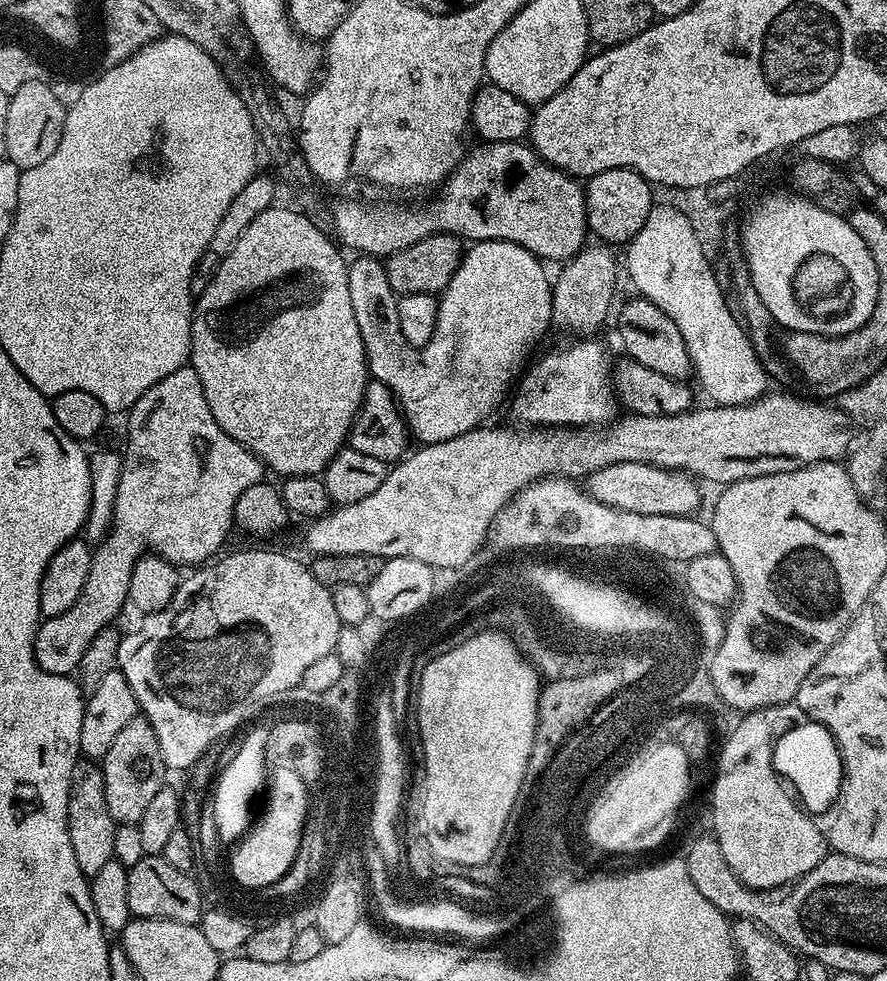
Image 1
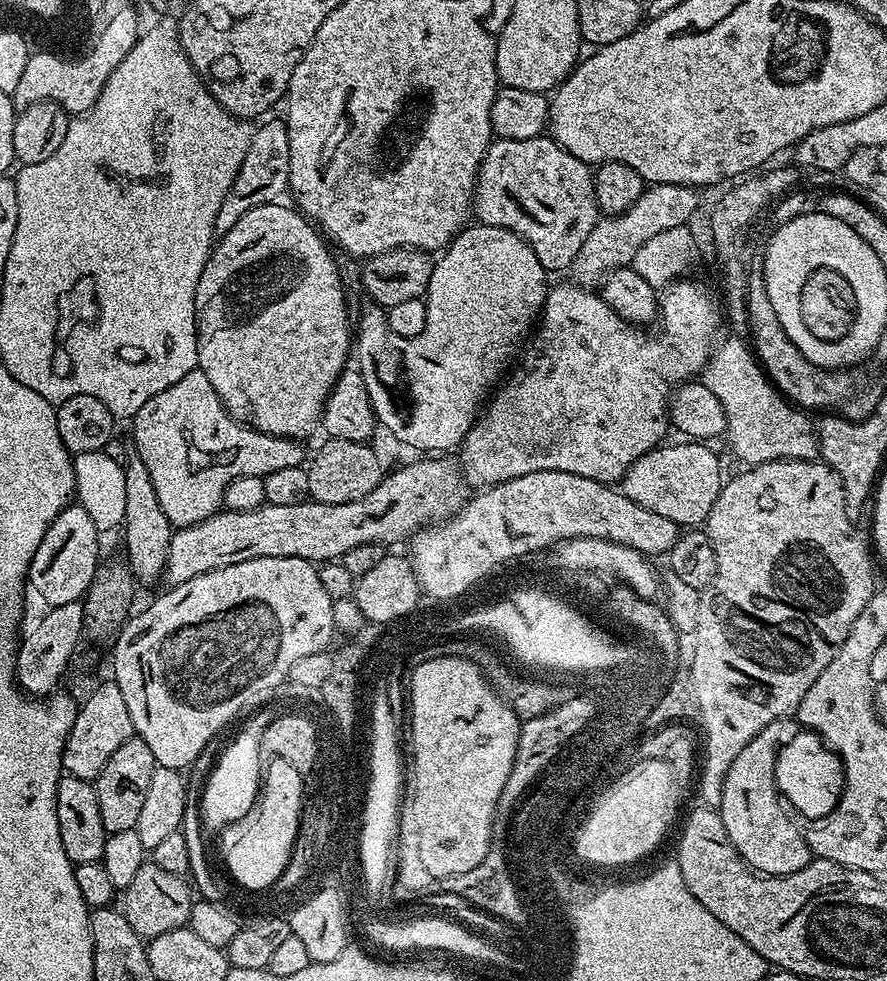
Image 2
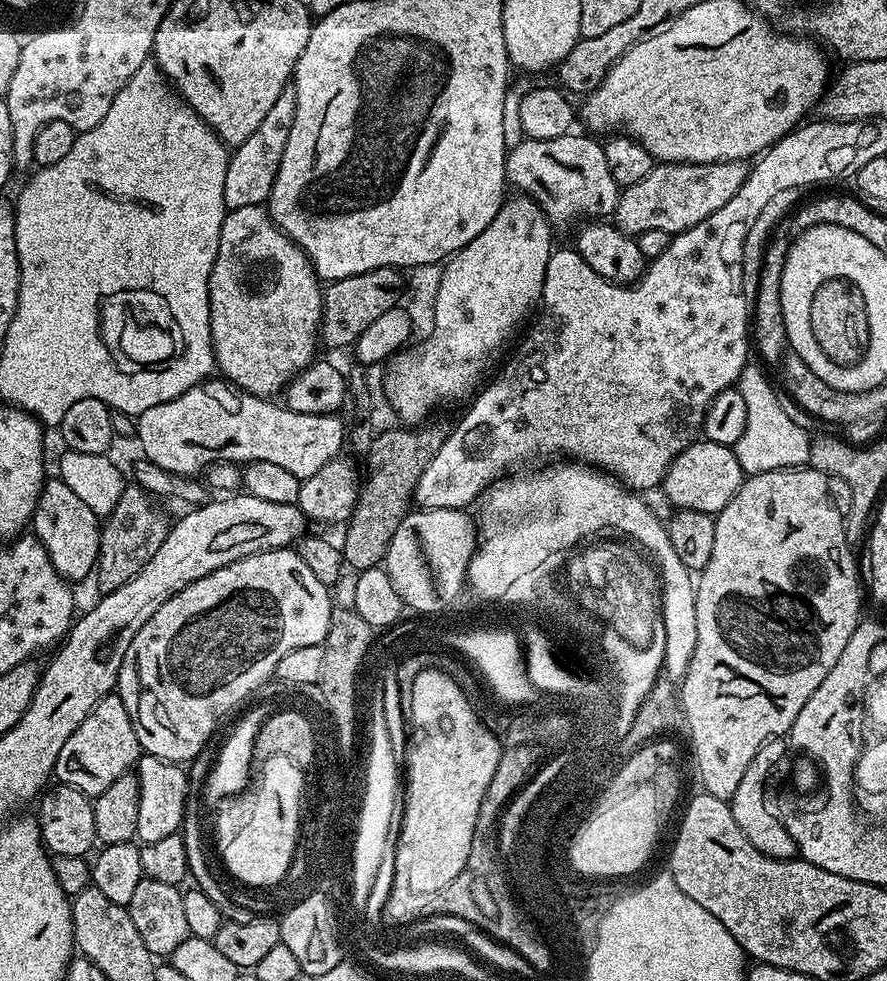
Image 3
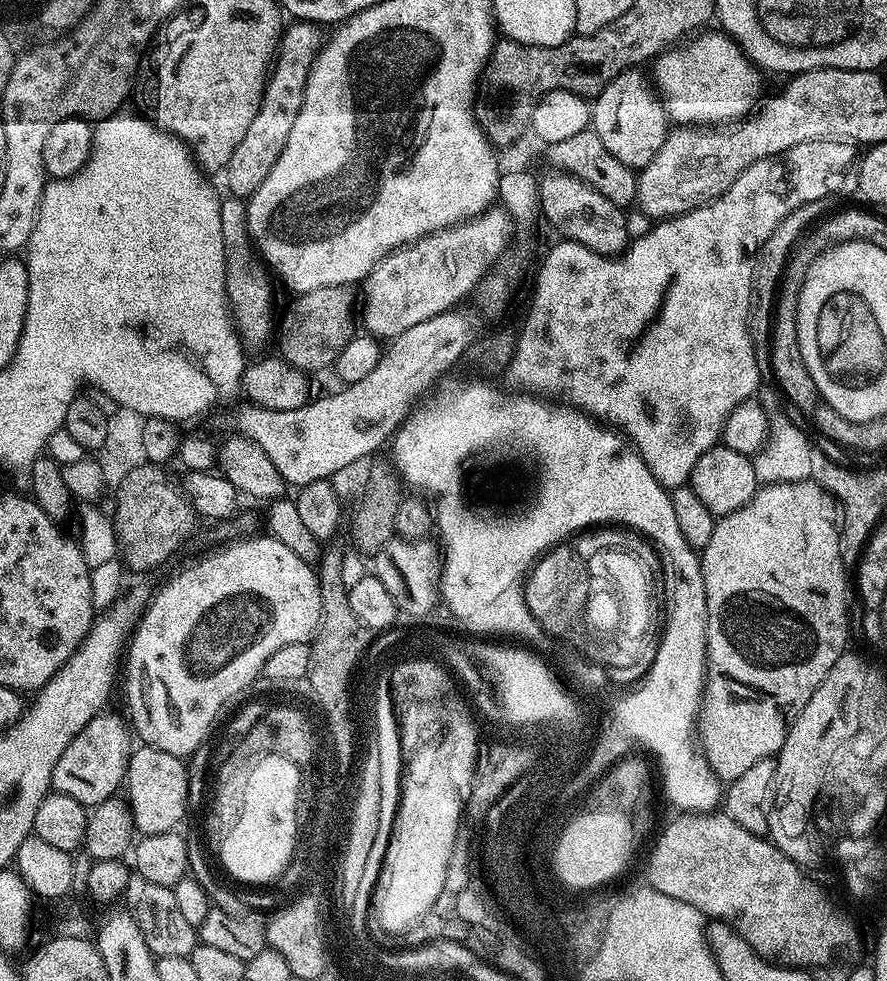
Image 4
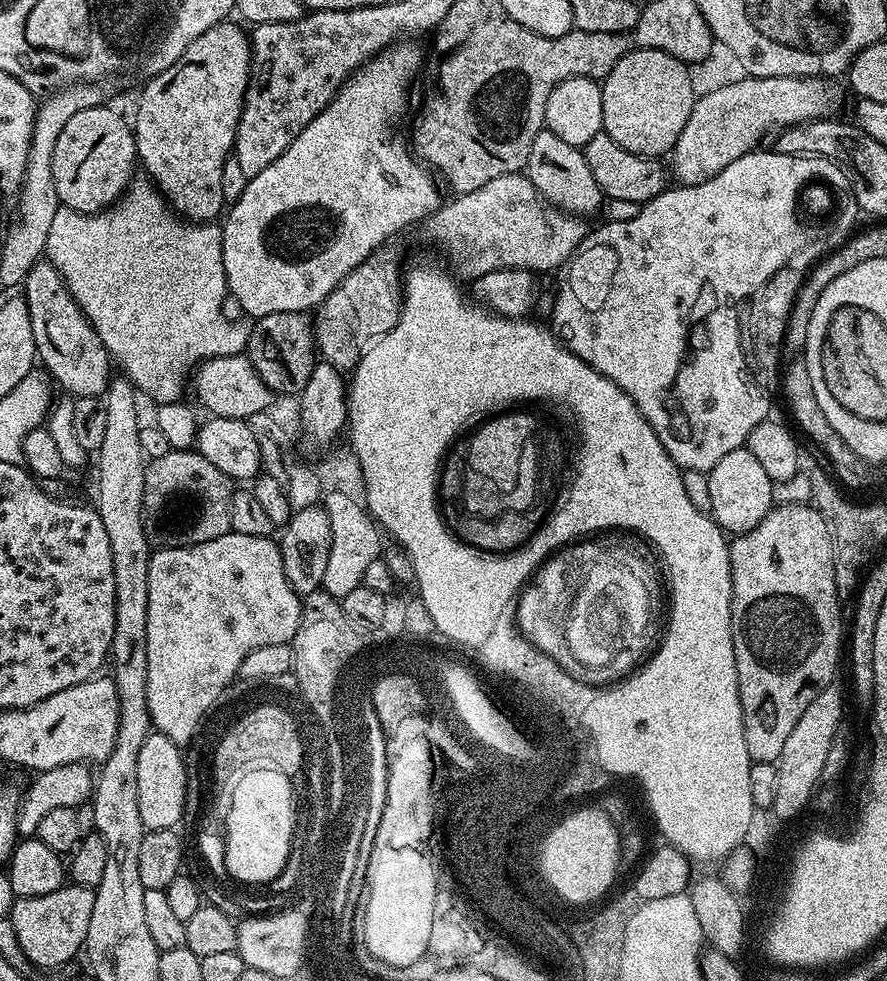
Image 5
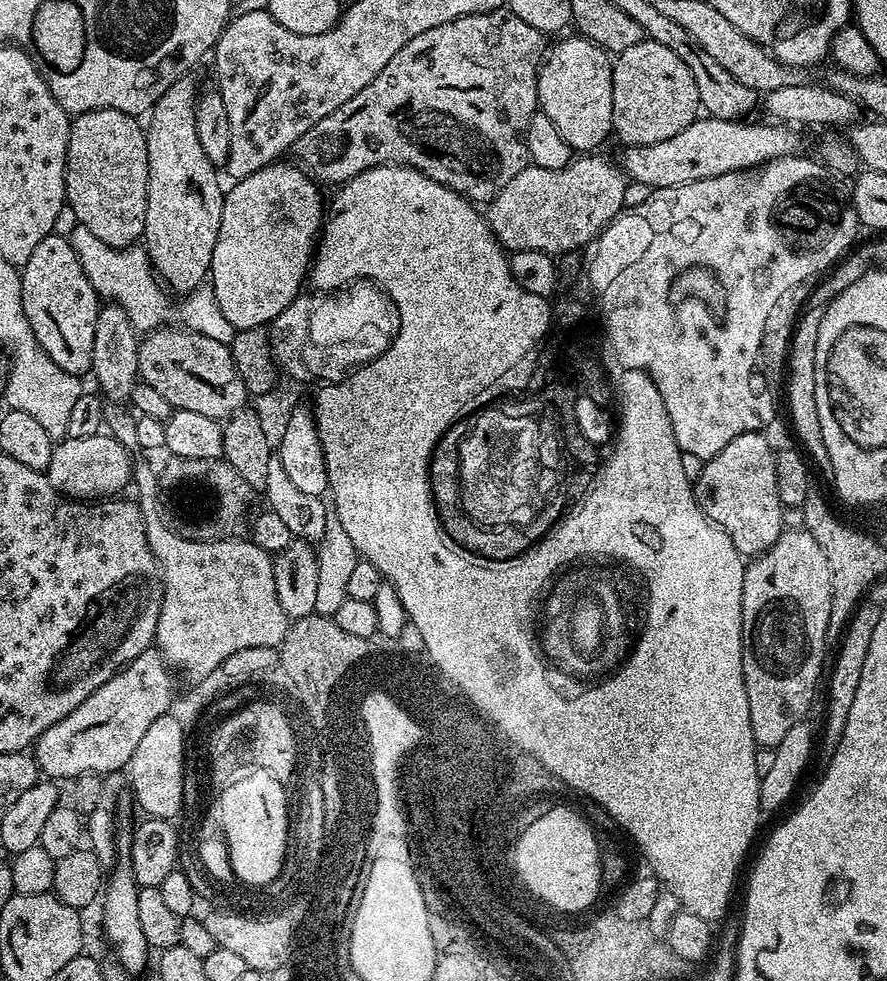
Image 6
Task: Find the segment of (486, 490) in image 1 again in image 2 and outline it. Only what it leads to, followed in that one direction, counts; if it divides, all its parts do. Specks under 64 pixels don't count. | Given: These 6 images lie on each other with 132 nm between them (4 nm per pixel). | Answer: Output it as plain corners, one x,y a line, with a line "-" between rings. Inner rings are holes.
420,458
387,473
366,498
345,504
305,502
298,506
265,503
254,510
221,510
189,528
178,528
169,542
163,579
175,586
215,568
225,568
254,558
302,558
332,562
363,544
396,546
399,539
448,519
465,503
465,477
455,459

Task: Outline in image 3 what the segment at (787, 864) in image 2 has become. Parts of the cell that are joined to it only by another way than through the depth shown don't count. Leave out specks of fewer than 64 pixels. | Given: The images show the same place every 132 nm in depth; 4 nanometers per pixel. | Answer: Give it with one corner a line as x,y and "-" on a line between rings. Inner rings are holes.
783,739
767,740
761,748
750,758
750,766
742,774
742,782
738,782
738,790
734,790
730,807
734,814
734,822
742,830
742,834
750,842
754,850
766,854
775,860
790,860
797,855
796,839
789,834
783,819
774,809
768,805
768,792
764,787
768,784
768,775
772,772
772,767
784,756

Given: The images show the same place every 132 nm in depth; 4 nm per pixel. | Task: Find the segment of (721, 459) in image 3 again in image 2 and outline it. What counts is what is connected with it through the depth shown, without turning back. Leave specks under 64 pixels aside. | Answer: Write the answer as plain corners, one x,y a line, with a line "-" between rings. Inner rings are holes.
680,442
669,448
657,446
628,467
622,491
636,507
672,519
676,525
700,526
705,523
722,487
720,460
704,442

